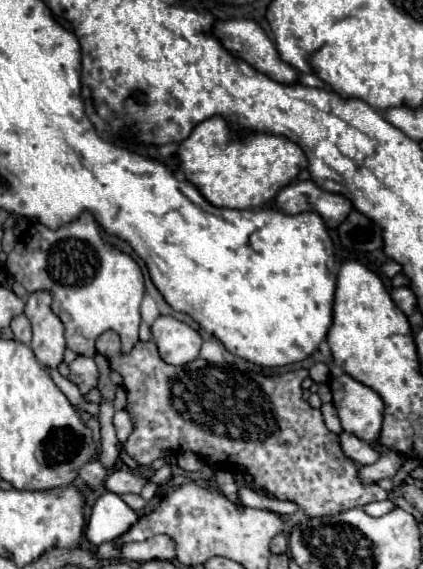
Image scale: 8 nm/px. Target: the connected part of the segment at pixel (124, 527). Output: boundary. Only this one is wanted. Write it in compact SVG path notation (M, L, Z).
M104 493L92 507L86 537L90 543L100 545L102 541L112 541L114 537L126 533L134 521L138 521L136 511L130 509L120 495Z

